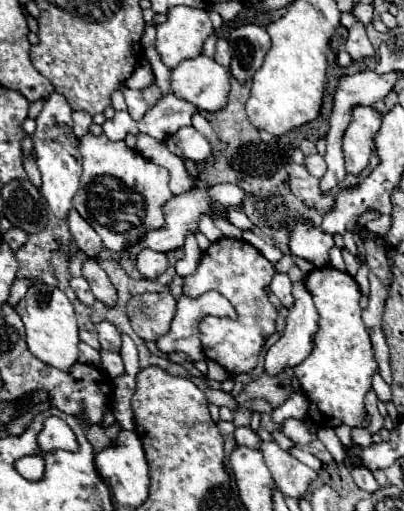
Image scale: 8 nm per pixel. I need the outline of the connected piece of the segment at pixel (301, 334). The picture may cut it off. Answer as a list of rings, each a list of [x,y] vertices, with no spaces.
[[[305,279],[293,283],[295,305],[289,309],[289,319],[281,339],[267,351],[265,371],[277,375],[285,367],[299,365],[313,351],[313,337],[319,329],[319,313],[313,303]]]

